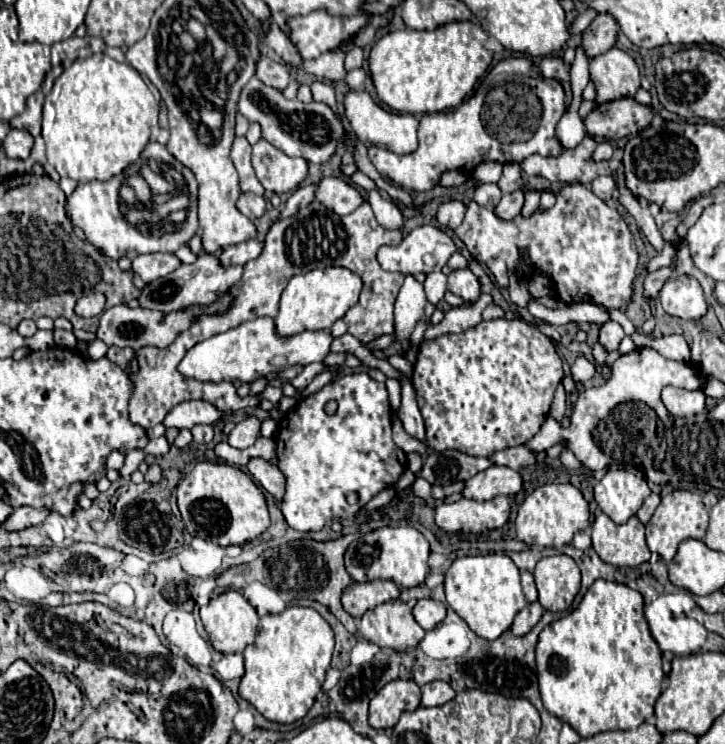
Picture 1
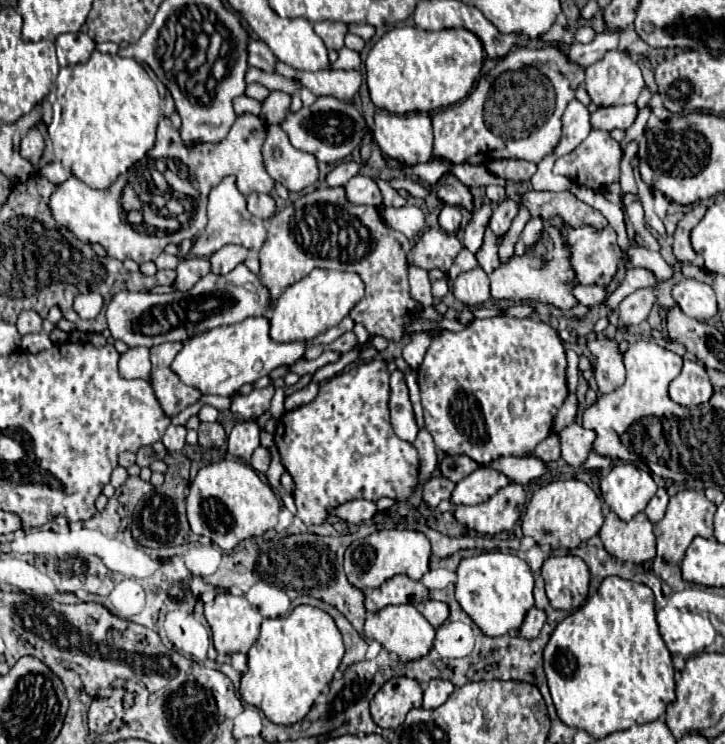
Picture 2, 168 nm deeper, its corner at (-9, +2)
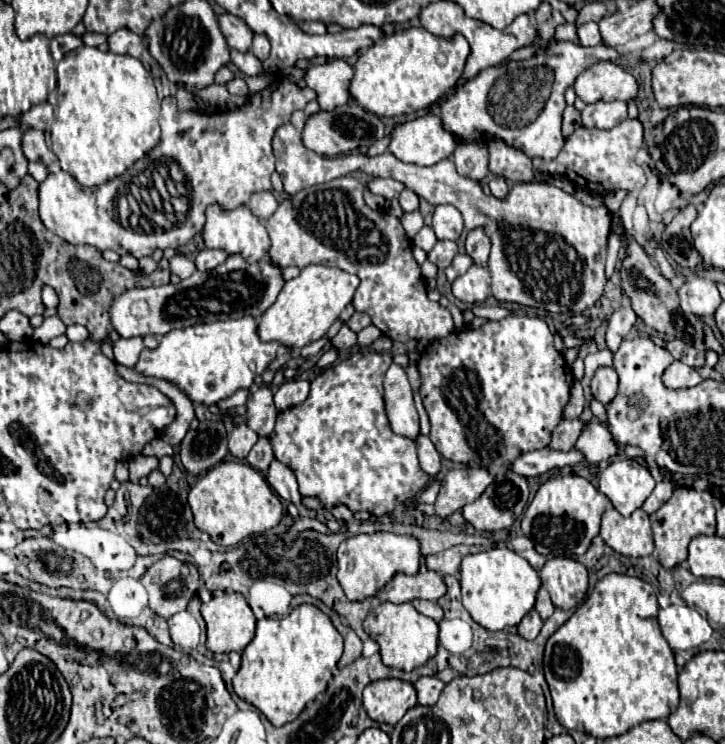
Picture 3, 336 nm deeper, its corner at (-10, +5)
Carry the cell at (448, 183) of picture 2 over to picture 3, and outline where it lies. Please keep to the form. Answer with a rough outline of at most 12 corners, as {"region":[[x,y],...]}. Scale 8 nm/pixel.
{"region":[[276,129],[288,195],[360,169],[492,239],[498,301],[582,313],[602,297],[604,205],[518,183],[488,197],[452,159],[332,159]]}

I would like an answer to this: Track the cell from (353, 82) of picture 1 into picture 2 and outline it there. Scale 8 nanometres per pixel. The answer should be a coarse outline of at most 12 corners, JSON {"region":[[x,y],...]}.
{"region":[[283,62],[275,72],[297,78],[315,96],[349,102],[363,78],[357,70],[301,72]]}

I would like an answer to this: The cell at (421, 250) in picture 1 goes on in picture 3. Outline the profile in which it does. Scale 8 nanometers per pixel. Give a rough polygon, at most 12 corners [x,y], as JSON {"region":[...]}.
{"region":[[438,241],[428,259],[438,269],[452,263],[458,247],[454,241]]}

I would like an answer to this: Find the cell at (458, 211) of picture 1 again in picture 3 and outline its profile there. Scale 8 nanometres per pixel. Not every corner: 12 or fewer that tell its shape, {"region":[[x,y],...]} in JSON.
{"region":[[438,205],[432,227],[438,239],[456,241],[464,229],[454,205]]}

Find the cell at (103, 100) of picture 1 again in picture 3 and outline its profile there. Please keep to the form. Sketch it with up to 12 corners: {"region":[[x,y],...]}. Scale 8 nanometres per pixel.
{"region":[[82,47],[58,65],[52,151],[96,187],[160,141],[140,59]]}

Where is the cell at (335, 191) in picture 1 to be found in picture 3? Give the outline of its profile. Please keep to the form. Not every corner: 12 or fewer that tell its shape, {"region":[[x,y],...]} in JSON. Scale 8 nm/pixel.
{"region":[[372,177],[366,187],[384,199],[394,199],[404,189],[394,179]]}

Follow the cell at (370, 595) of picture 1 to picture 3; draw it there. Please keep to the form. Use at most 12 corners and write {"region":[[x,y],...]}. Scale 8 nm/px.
{"region":[[436,571],[396,573],[378,601],[438,601],[446,593]]}

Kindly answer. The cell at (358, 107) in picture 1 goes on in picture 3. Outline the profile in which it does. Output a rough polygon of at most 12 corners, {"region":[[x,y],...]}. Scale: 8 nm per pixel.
{"region":[[426,113],[390,129],[388,151],[434,165],[456,139]]}

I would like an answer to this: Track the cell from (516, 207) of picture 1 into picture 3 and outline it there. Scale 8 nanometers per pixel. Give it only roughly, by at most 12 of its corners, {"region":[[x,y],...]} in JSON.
{"region":[[482,227],[466,237],[468,255],[476,265],[486,267],[490,237]]}

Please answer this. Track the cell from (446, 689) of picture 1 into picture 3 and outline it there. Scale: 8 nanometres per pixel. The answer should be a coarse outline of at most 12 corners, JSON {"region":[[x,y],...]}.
{"region":[[436,677],[414,683],[418,703],[432,707],[446,683]]}

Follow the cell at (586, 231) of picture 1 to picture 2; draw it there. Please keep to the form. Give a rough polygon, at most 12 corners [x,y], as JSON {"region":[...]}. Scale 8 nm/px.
{"region":[[563,228],[579,284],[609,286],[623,254],[613,228]]}

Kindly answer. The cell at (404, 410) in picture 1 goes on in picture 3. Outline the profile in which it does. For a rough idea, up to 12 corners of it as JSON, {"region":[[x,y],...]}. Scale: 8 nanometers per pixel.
{"region":[[418,435],[418,459],[422,471],[436,477],[440,453],[430,437]]}

